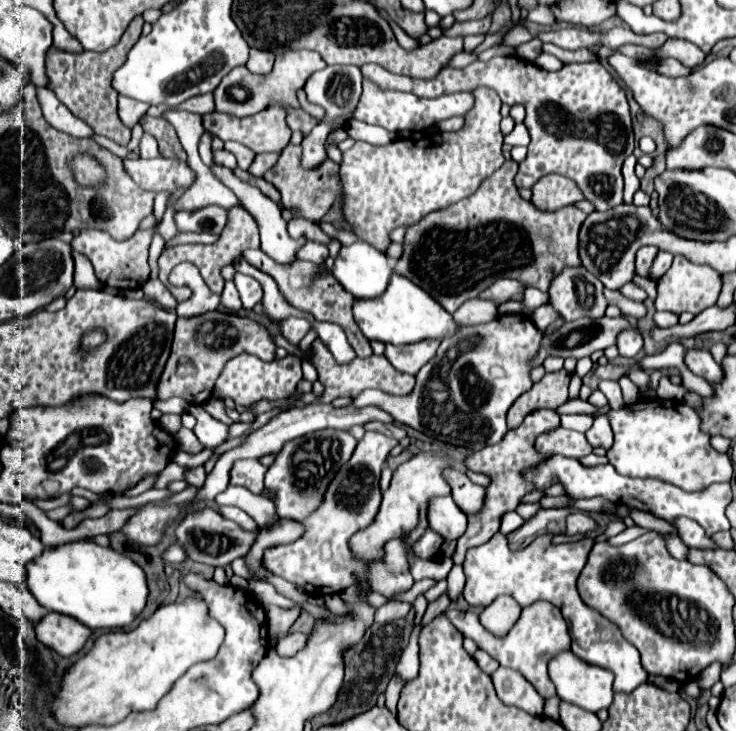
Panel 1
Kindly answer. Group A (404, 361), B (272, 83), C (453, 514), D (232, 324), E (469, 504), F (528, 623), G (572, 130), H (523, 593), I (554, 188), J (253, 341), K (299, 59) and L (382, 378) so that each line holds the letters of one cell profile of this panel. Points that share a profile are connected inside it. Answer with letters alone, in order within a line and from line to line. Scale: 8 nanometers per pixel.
A
B K
C
D J
E
F
G
H
I
L

